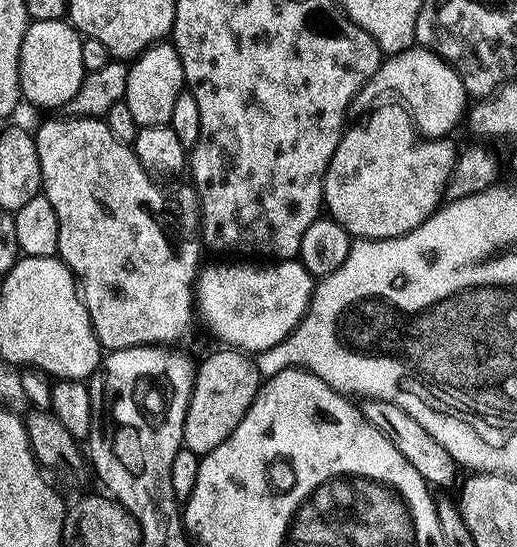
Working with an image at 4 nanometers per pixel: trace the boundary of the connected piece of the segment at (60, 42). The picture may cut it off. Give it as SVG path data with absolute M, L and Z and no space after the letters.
M34 20L25 30L21 47L21 94L37 108L64 109L85 77L82 37L65 20Z

